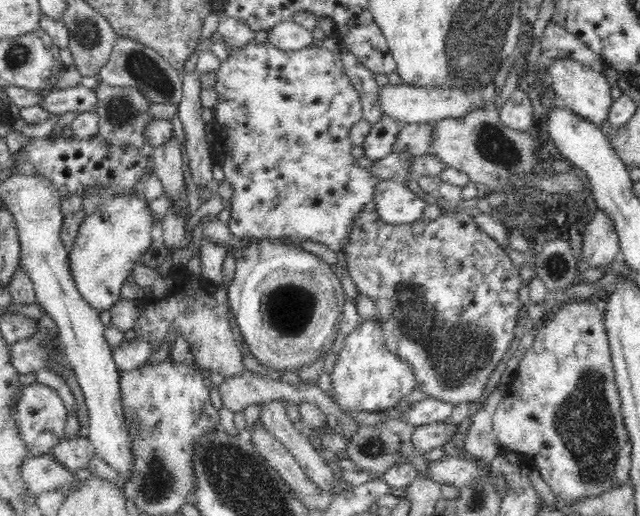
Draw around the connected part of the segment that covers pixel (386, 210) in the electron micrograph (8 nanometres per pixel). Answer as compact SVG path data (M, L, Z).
M397 178L378 182L372 201L378 215L388 224L412 224L420 221L428 204L427 200L412 193L405 182Z

